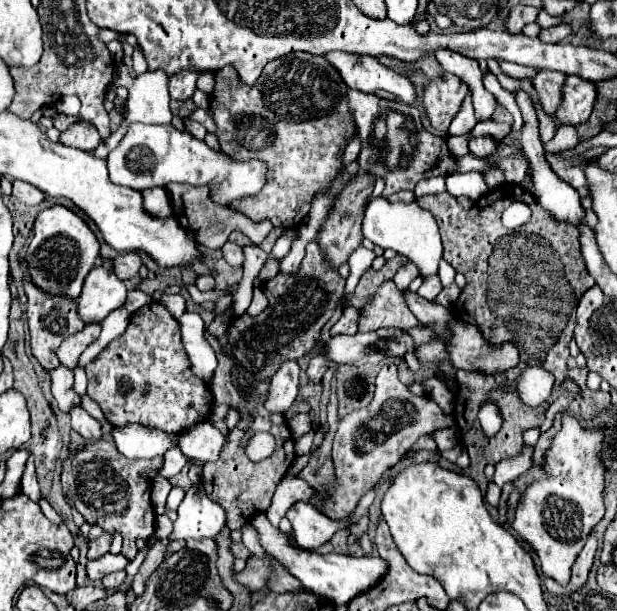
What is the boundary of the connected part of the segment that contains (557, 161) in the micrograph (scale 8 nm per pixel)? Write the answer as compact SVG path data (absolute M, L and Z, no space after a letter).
M547 154L547 162L549 162L551 168L555 170L555 174L579 192L583 208L591 208L591 206L589 206L589 194L585 192L585 178L583 178L583 168L585 168L585 162L587 162L587 160L579 160L577 166L569 166L571 160L573 160L573 158L561 160L561 158L555 158L553 154Z

